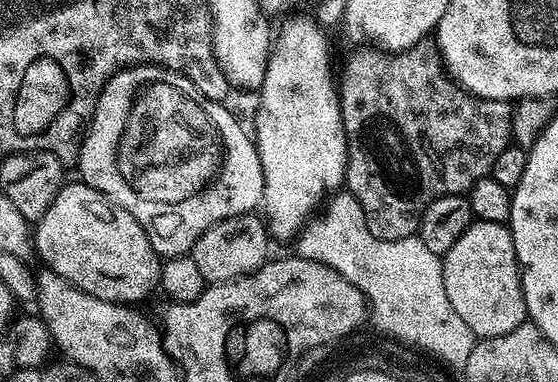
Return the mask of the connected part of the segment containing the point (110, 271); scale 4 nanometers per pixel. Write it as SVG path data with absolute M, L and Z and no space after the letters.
M83 180L75 181L60 187L50 208L46 208L46 212L35 223L34 254L44 261L43 265L47 269L65 278L84 294L117 304L136 304L132 302L142 301L152 289L155 291L159 287L161 255L157 254L154 244L150 244L150 236L146 236L142 224L138 224L138 220L130 216L126 208L112 202L102 192L90 188Z

